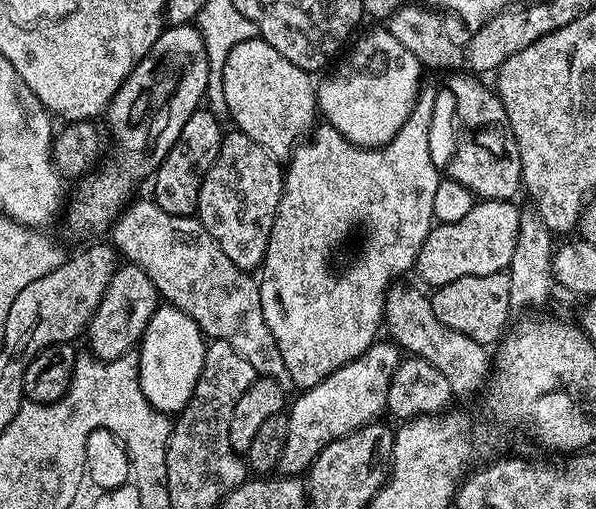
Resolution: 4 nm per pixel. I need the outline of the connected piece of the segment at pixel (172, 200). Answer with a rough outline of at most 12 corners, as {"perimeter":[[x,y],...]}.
{"perimeter":[[199,108],[156,167],[151,198],[173,218],[197,213],[223,129]]}

